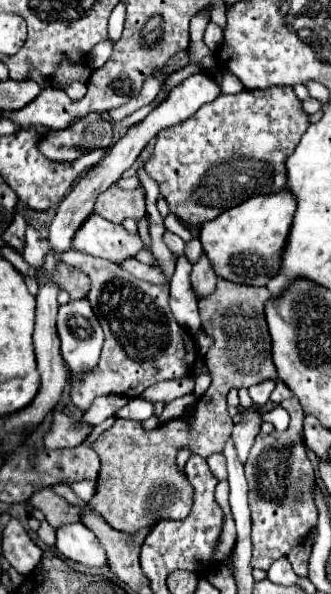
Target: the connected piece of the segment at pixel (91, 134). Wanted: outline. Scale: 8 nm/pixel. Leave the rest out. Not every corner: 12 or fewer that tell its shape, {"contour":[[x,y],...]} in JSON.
{"contour":[[99,112],[37,142],[41,154],[73,162],[113,144],[113,124]]}

